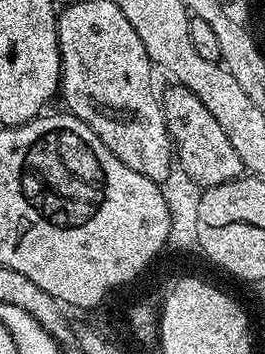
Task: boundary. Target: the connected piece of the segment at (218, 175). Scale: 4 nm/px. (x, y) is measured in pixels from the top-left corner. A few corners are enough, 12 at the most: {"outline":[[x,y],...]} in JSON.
{"outline":[[188,87],[162,92],[178,170],[199,189],[244,174],[213,113]]}

